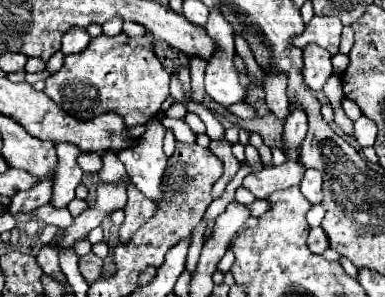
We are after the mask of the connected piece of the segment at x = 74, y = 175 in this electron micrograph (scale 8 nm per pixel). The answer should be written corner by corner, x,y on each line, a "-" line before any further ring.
58,144
56,156
58,156
58,168
54,176
54,194
50,204
54,208
66,208
68,202
74,198
74,190
82,180
82,170
76,164
80,150
72,144

